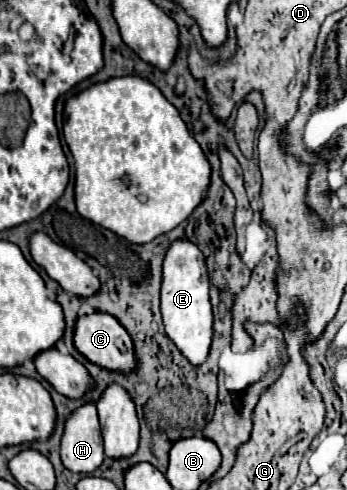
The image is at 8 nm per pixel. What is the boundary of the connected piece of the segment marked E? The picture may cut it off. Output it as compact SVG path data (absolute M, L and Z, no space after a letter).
M177 240L167 250L163 262L163 286L161 286L161 314L167 336L179 348L179 352L193 364L201 366L211 348L213 338L213 308L209 300L209 276L203 252L187 242Z

